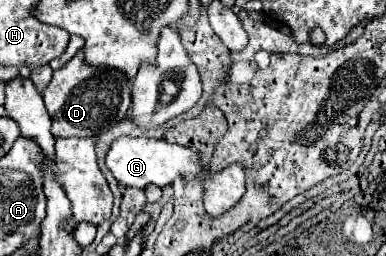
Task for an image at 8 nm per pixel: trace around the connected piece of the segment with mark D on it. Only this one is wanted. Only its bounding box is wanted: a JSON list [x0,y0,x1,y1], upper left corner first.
[43,52,131,138]

